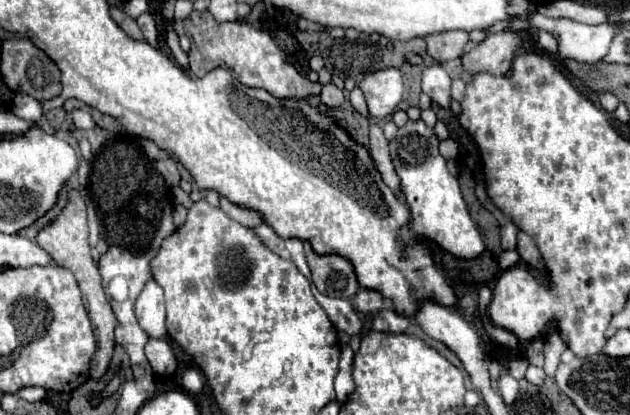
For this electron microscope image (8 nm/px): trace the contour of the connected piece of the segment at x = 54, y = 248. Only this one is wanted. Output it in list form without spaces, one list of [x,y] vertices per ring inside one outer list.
[[[72,192],[70,194],[70,204],[64,208],[64,212],[50,224],[46,226],[38,236],[36,236],[36,242],[50,254],[50,258],[70,270],[76,280],[78,280],[78,286],[82,290],[82,298],[84,298],[84,306],[86,306],[86,312],[90,316],[90,324],[96,332],[96,352],[92,356],[92,362],[90,362],[90,378],[92,380],[100,380],[108,366],[110,366],[110,360],[112,360],[112,354],[114,354],[114,330],[116,330],[116,316],[112,312],[112,306],[102,290],[102,278],[100,278],[100,272],[98,272],[98,266],[94,264],[92,260],[92,254],[90,254],[90,244],[88,244],[88,224],[86,224],[86,204],[80,196],[80,192]]]

